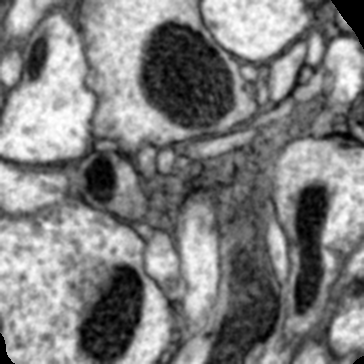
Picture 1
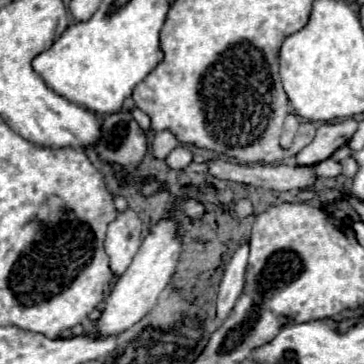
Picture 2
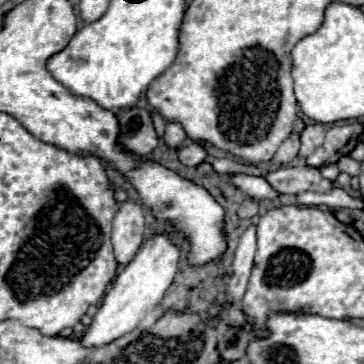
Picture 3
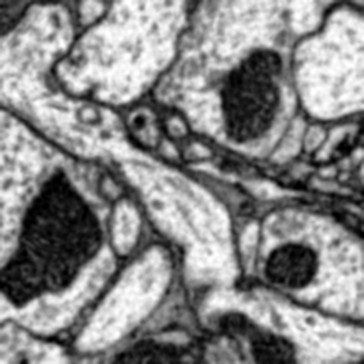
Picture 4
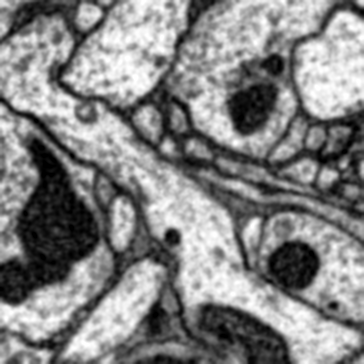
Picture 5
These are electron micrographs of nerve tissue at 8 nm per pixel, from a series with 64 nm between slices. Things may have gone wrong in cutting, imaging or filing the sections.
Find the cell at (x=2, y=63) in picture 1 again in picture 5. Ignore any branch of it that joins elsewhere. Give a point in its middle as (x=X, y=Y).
(x=88, y=16)

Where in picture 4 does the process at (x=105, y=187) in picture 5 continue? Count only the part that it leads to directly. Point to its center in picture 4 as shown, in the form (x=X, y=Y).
(x=112, y=190)

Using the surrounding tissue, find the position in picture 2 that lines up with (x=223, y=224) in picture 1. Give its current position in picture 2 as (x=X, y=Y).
(x=194, y=241)

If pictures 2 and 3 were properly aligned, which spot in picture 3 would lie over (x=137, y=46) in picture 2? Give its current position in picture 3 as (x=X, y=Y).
(x=147, y=43)

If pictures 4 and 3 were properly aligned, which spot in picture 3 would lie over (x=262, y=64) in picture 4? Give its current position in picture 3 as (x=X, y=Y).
(x=261, y=65)

